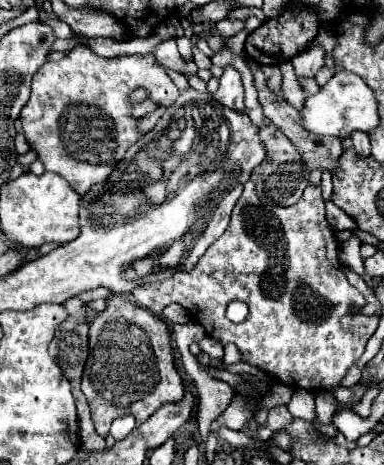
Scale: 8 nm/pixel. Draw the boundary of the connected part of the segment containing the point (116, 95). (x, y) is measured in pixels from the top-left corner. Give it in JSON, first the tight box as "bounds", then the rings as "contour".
{"bounds":[21,47,179,195],"contour":[[[75,47],[67,53],[65,61],[47,61],[33,77],[31,83],[31,99],[21,111],[23,133],[31,149],[37,153],[39,161],[43,161],[47,171],[55,171],[69,181],[69,185],[79,193],[85,195],[95,183],[105,181],[113,173],[113,163],[121,161],[125,151],[141,137],[137,131],[139,119],[131,117],[135,103],[129,95],[135,89],[147,89],[149,101],[155,105],[173,105],[179,89],[169,79],[169,75],[155,63],[155,57],[149,55],[121,55],[121,57],[101,57],[89,47]]]}

